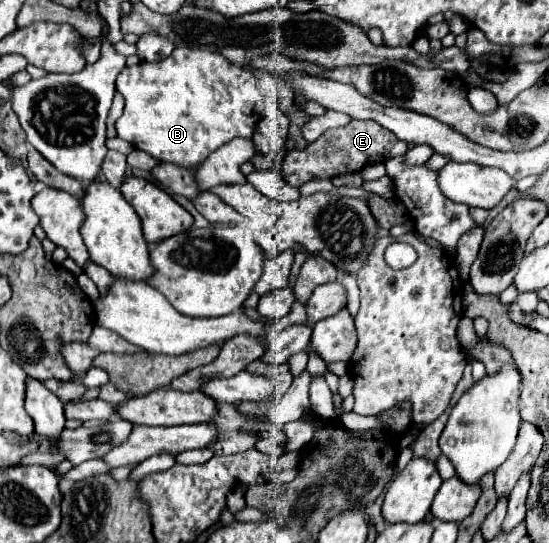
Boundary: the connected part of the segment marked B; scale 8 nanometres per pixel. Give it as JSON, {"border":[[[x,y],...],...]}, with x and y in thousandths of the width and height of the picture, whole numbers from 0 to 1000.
{"border":[[[321,87],[302,112],[255,112],[251,120],[226,123],[211,145],[211,168],[219,168],[230,186],[226,208],[211,223],[215,252],[237,260],[244,271],[288,289],[291,297],[310,297],[328,308],[368,300],[386,278],[426,252],[459,252],[466,227],[477,219],[477,208],[466,197],[466,182],[481,182],[470,145],[390,94]]]}

